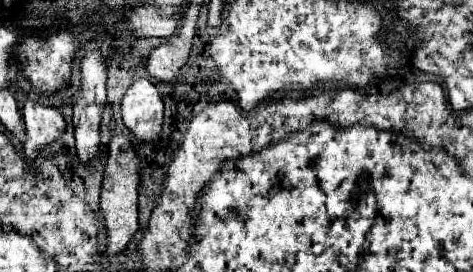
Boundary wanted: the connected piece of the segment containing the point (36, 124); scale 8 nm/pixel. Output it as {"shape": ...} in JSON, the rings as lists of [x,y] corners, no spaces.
{"shape":[[[27,99],[23,105],[23,121],[27,129],[27,141],[23,147],[29,161],[37,157],[41,147],[53,143],[65,131],[65,121],[57,107],[39,105],[31,99]]]}

